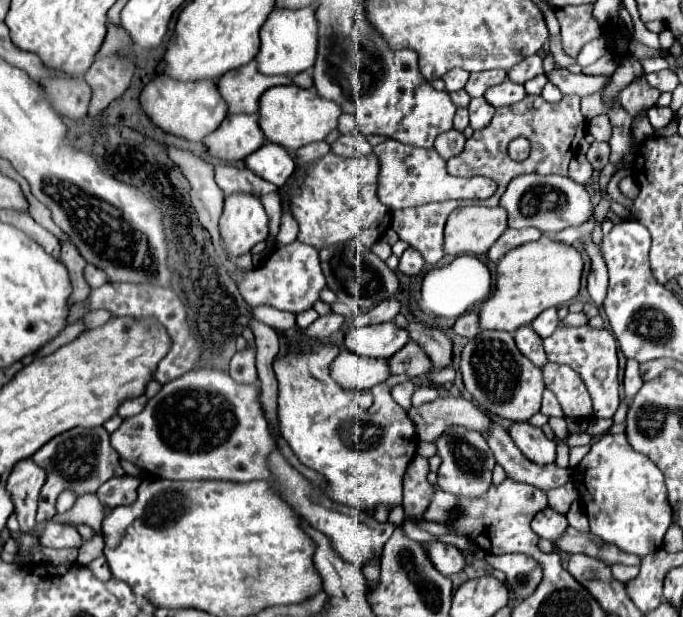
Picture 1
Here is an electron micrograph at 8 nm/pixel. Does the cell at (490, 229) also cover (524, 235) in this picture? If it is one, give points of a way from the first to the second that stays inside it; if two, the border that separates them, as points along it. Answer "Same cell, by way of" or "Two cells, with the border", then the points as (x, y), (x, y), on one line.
Two cells, with the border (484, 258), (491, 249), (491, 246), (503, 235), (503, 232), (508, 227)

